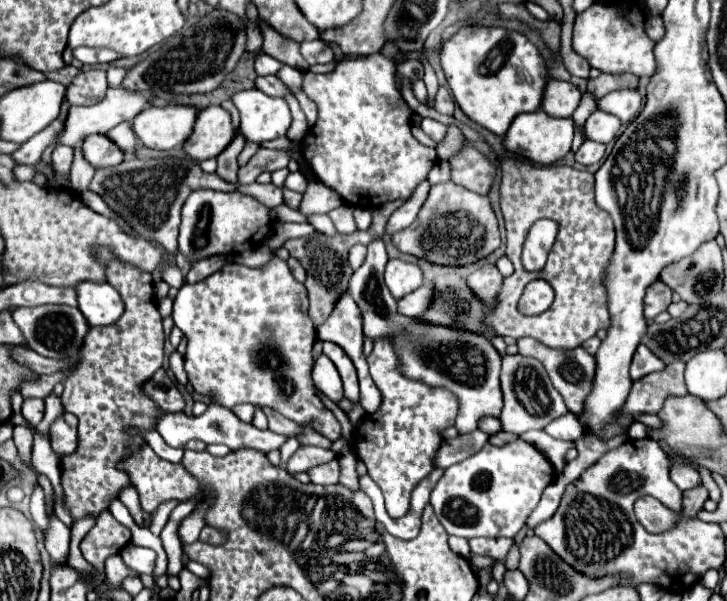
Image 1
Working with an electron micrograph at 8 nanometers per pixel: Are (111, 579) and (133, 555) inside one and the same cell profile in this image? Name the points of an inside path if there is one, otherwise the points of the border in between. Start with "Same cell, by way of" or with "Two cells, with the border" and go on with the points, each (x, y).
Two cells, with the border (119, 555), (121, 556), (121, 559), (124, 559), (125, 567), (129, 567), (129, 569), (137, 573), (138, 576)

